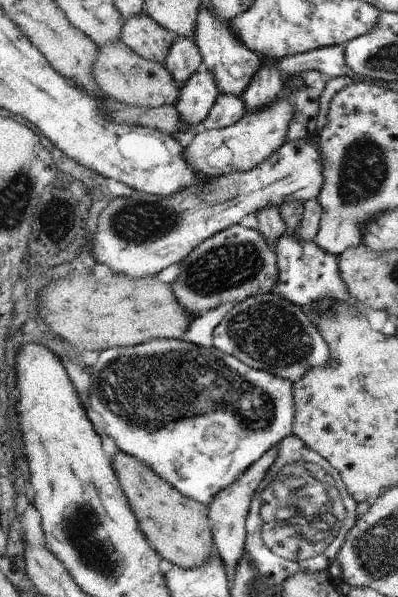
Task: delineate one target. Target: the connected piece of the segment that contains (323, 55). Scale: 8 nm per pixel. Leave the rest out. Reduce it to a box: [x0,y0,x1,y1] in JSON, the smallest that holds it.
[278,45,376,83]

